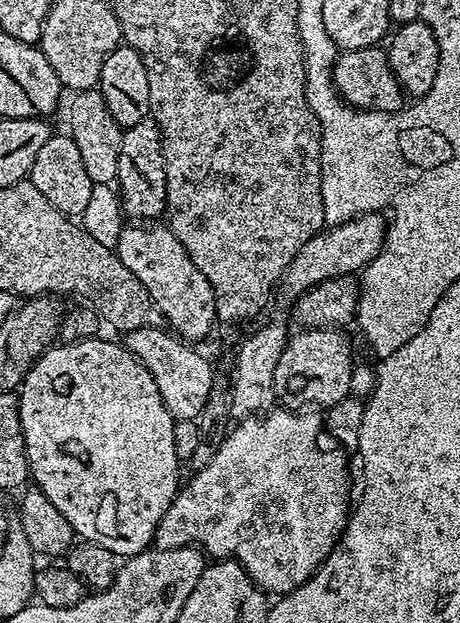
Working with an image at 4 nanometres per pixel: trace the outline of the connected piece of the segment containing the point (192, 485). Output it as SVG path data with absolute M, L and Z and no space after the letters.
M273 408L268 411L264 416L245 416L240 419L241 422L232 427L226 433L225 437L220 439L217 451L213 454L213 459L207 463L202 470L196 471L195 476L197 478L193 478L189 483L182 485L180 489L178 489L177 494L173 498L173 502L167 508L167 512L163 512L163 520L157 526L157 537L155 539L155 546L158 550L181 550L184 546L195 546L200 548L210 559L213 560L232 560L234 562L238 562L242 568L247 572L247 576L251 579L254 584L256 584L258 590L265 591L266 595L269 596L284 596L286 594L290 594L295 588L299 588L304 582L313 576L313 573L316 572L320 566L325 562L325 557L328 556L333 551L334 544L337 543L339 539L341 539L341 534L345 531L345 523L349 521L349 515L351 513L351 501L349 502L349 470L345 465L348 464L350 455L347 453L344 446L340 446L335 439L323 436L323 418L320 413L314 412L312 409L297 409L297 408L280 408L281 410L277 410L278 408Z

